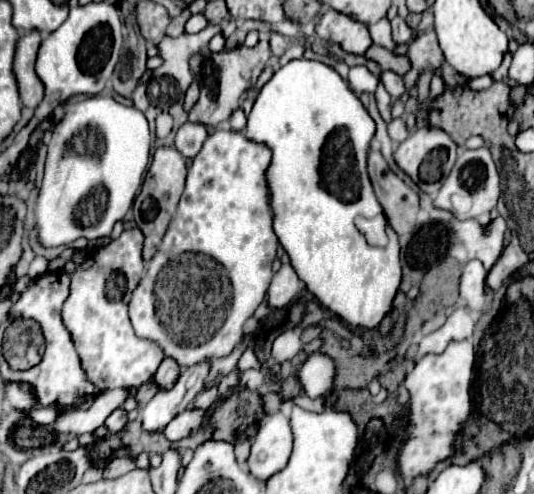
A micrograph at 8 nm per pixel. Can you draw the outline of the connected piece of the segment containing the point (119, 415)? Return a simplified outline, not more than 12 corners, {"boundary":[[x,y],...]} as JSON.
{"boundary":[[115,409],[105,427],[111,433],[119,433],[125,427],[127,411]]}

